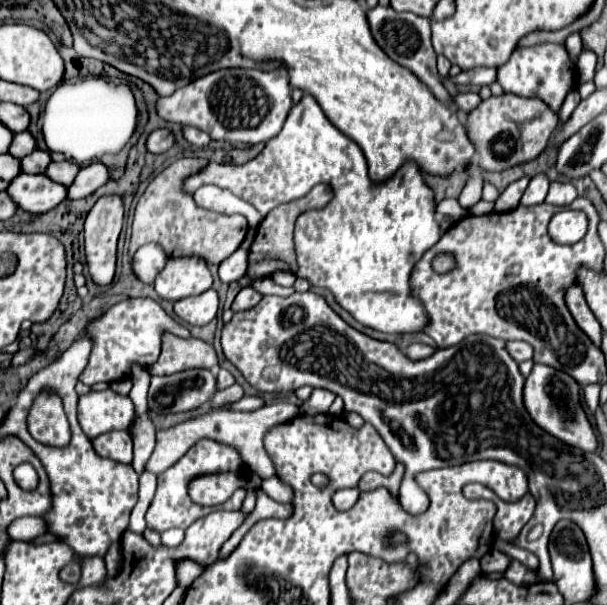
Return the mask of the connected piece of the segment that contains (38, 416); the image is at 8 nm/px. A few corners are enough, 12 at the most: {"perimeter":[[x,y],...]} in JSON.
{"perimeter":[[41,393],[29,413],[29,433],[43,445],[71,441],[61,399]]}

